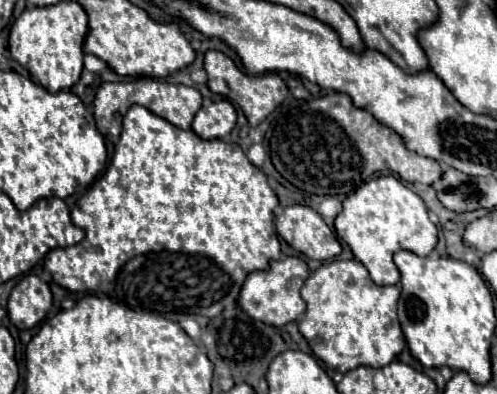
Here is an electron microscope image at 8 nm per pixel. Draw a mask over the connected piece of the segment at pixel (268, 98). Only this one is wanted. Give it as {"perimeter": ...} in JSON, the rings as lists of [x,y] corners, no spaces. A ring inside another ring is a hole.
{"perimeter":[[[208,51],[206,53],[206,57],[204,57],[204,71],[208,75],[208,89],[212,93],[220,93],[226,99],[230,99],[232,103],[240,105],[240,109],[244,111],[244,115],[250,121],[250,125],[262,123],[288,95],[286,83],[276,73],[248,75],[242,69],[238,69],[236,63],[230,57],[226,57],[220,51]]]}

